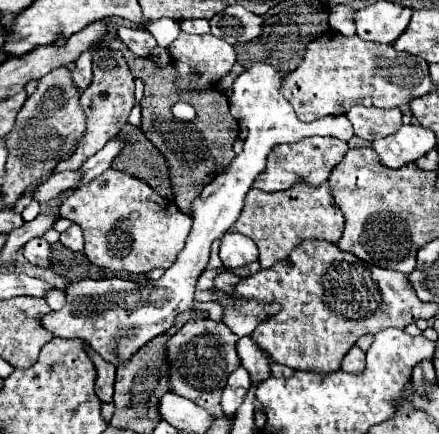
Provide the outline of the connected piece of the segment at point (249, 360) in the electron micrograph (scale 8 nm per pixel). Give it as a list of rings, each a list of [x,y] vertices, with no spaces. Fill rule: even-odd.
[[[241,337],[237,341],[237,355],[239,355],[243,367],[247,367],[247,371],[251,373],[253,381],[265,381],[271,375],[267,355],[263,355],[259,351],[259,347],[255,347],[251,337]]]

